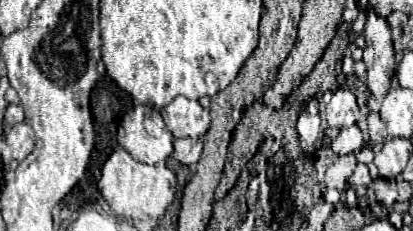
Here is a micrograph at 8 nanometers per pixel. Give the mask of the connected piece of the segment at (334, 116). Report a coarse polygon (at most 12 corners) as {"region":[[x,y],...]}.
{"region":[[336,90],[326,106],[330,128],[356,124],[358,104],[350,90]]}

